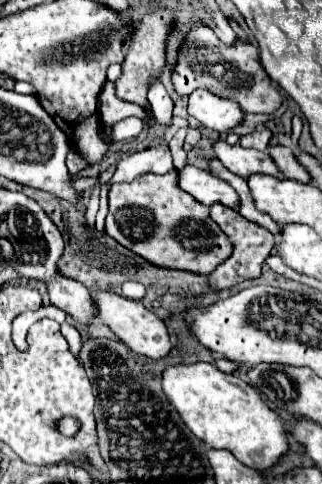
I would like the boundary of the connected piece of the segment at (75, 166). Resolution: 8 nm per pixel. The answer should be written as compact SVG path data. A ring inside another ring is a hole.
M70 148L68 158L66 158L66 166L68 166L68 172L74 176L74 174L78 174L80 170L84 170L84 168L88 166L88 162L86 162L86 158L82 156L82 152L76 152L74 148Z

